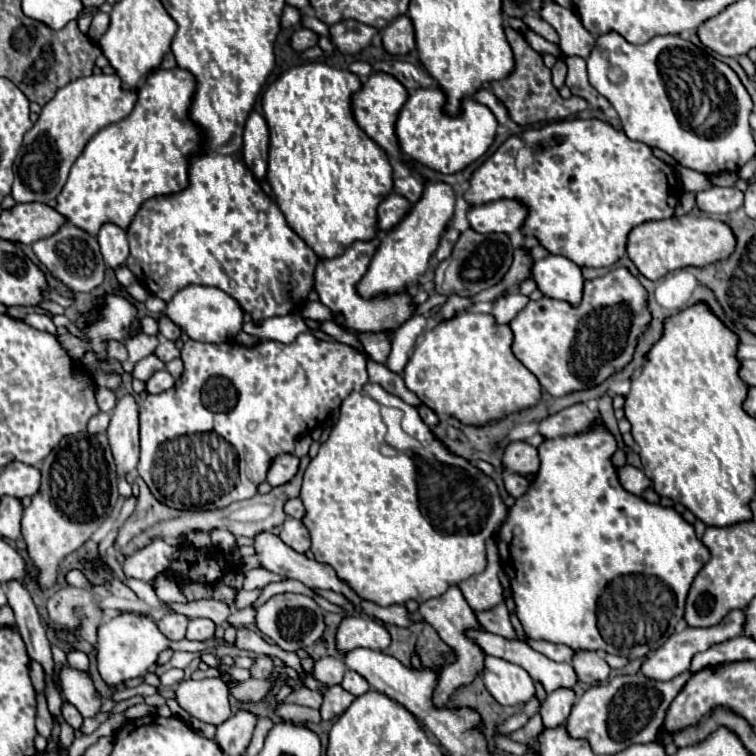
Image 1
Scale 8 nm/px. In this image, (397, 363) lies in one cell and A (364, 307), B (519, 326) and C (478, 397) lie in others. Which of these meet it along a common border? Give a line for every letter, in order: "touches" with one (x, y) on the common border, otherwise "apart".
A: touches (402, 325)
B: apart
C: touches (413, 348)

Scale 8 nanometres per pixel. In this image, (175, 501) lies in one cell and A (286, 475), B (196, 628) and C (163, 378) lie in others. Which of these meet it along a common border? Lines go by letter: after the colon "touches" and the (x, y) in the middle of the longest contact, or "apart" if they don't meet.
A: touches (273, 462)
B: apart
C: touches (164, 389)

